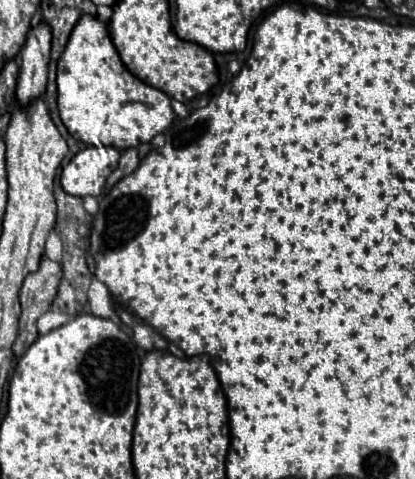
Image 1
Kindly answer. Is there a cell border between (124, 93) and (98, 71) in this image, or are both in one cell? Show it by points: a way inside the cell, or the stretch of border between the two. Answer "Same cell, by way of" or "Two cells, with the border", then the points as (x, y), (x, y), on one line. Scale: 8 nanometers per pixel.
Same cell, by way of (119, 93), (104, 76)

